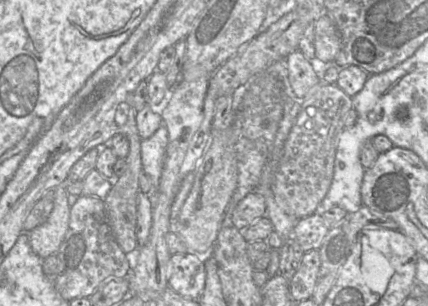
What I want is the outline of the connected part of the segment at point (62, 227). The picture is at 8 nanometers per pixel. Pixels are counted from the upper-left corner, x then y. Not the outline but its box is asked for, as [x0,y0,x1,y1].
[27,185,70,258]

